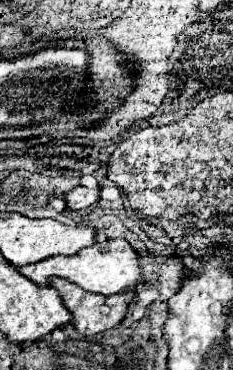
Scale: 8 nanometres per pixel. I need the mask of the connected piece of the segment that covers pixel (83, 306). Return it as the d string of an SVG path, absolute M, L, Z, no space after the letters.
M51 277L49 281L51 287L55 287L63 299L63 303L67 305L69 313L73 315L71 325L85 337L103 333L115 325L119 325L125 317L127 305L133 299L133 291L127 293L119 293L119 295L95 295L95 293L87 293L85 289L79 289L79 285L59 279L59 277Z

